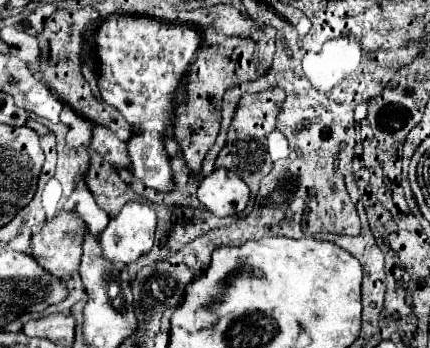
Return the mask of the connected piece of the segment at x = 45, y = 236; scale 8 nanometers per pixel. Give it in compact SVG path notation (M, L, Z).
M59 210L51 220L45 220L41 224L41 228L31 236L33 256L45 270L49 270L51 274L67 280L69 276L73 276L79 270L83 240L85 240L85 222L83 222L83 218L73 210L71 212Z

